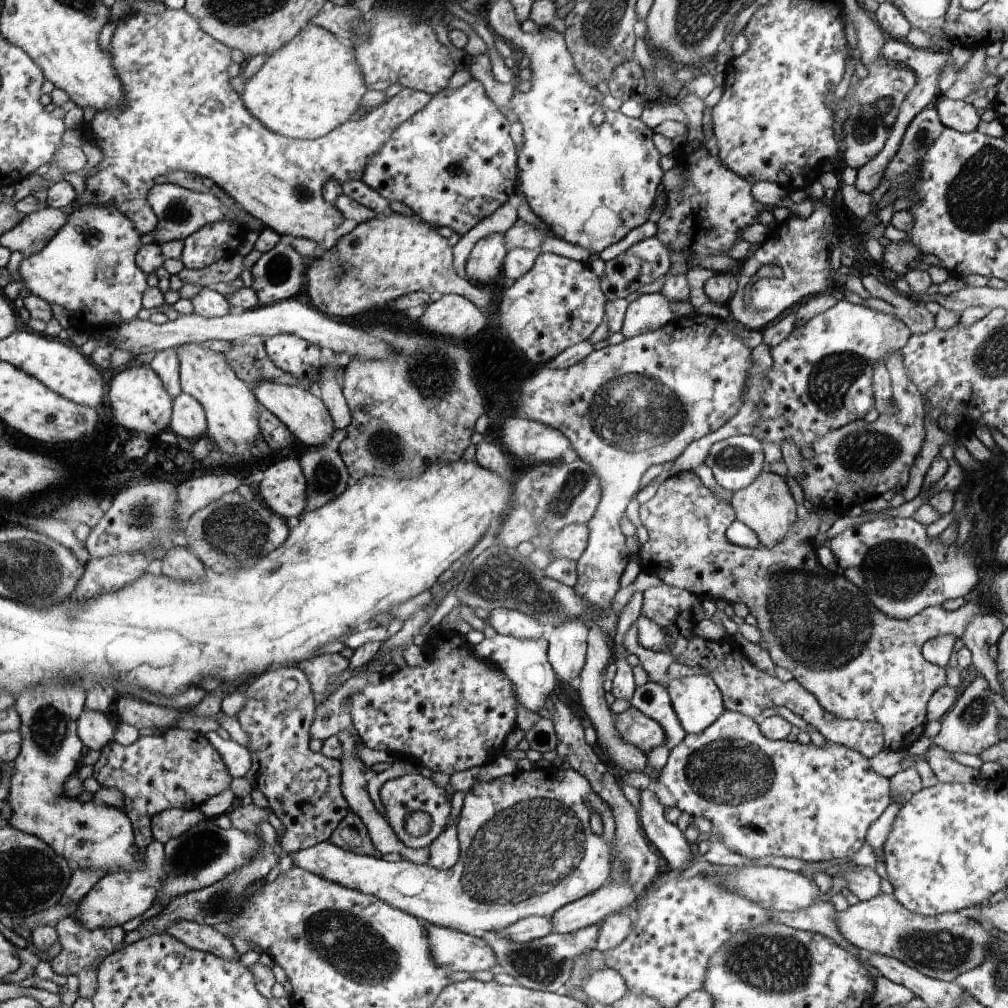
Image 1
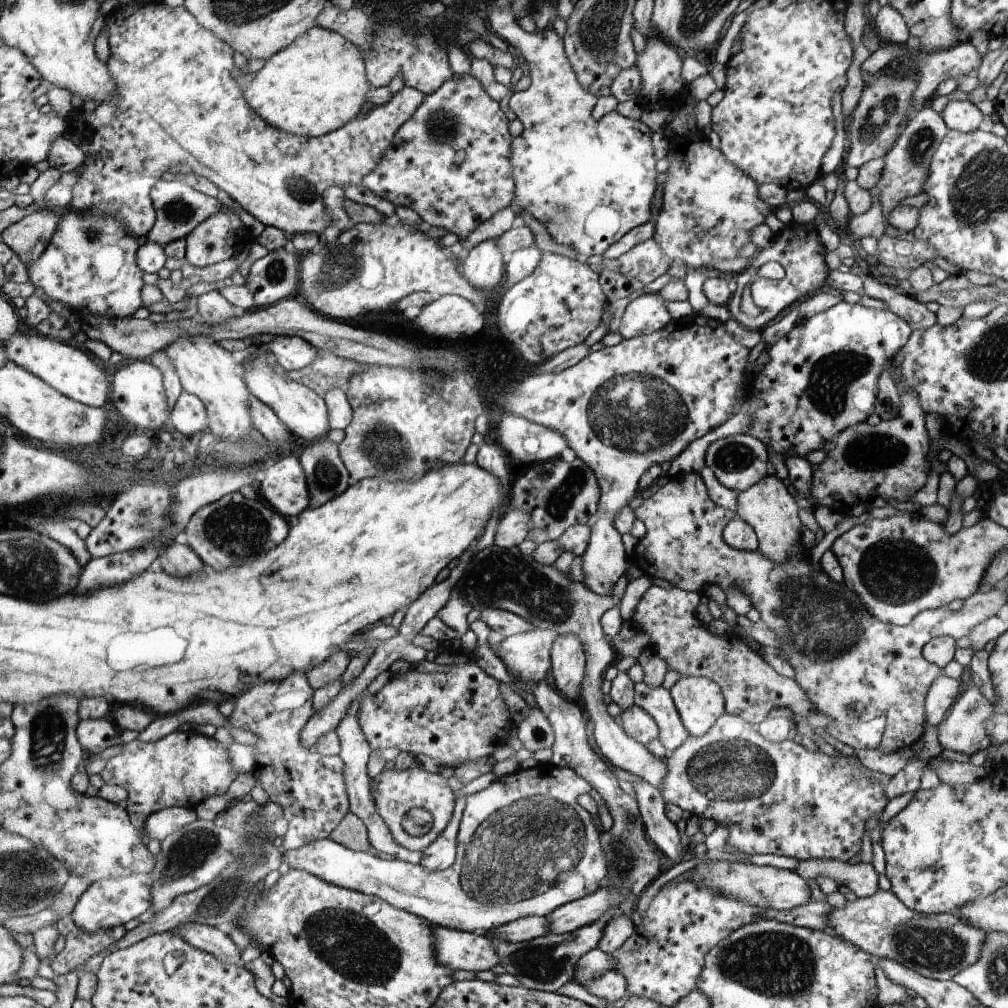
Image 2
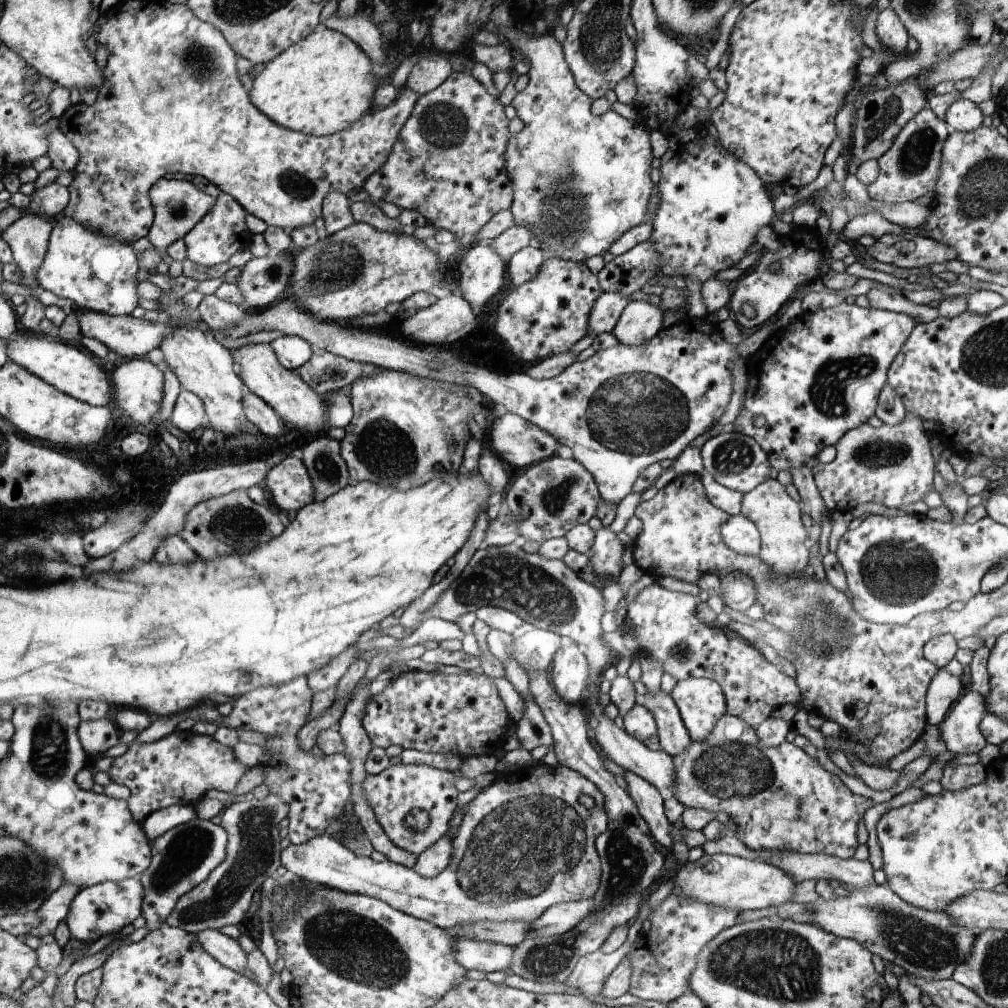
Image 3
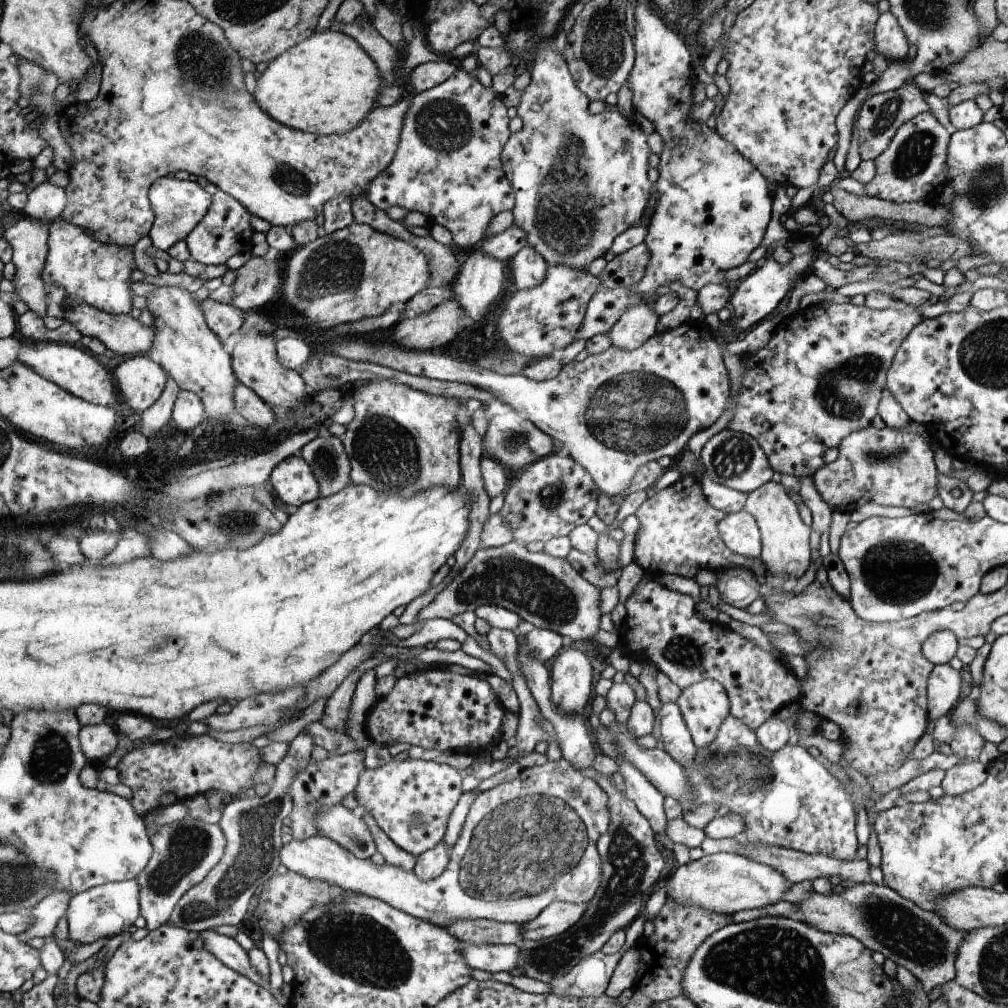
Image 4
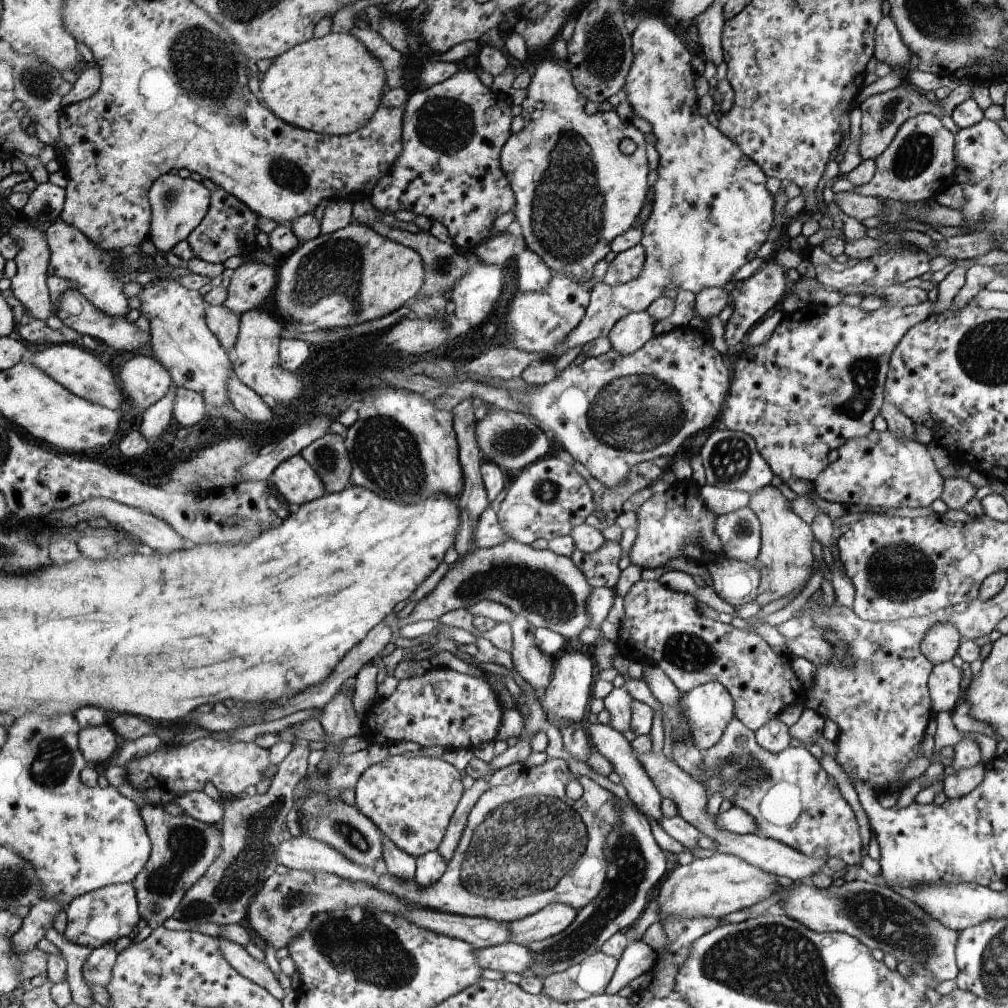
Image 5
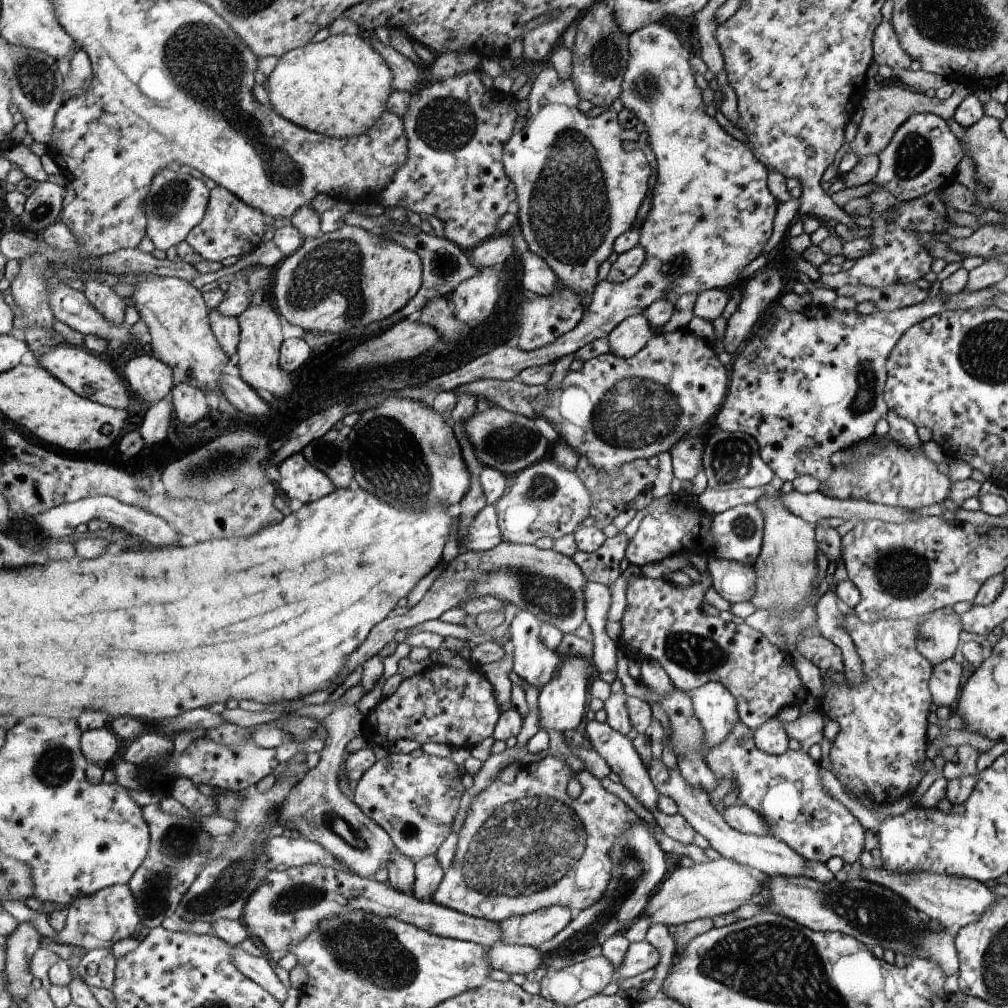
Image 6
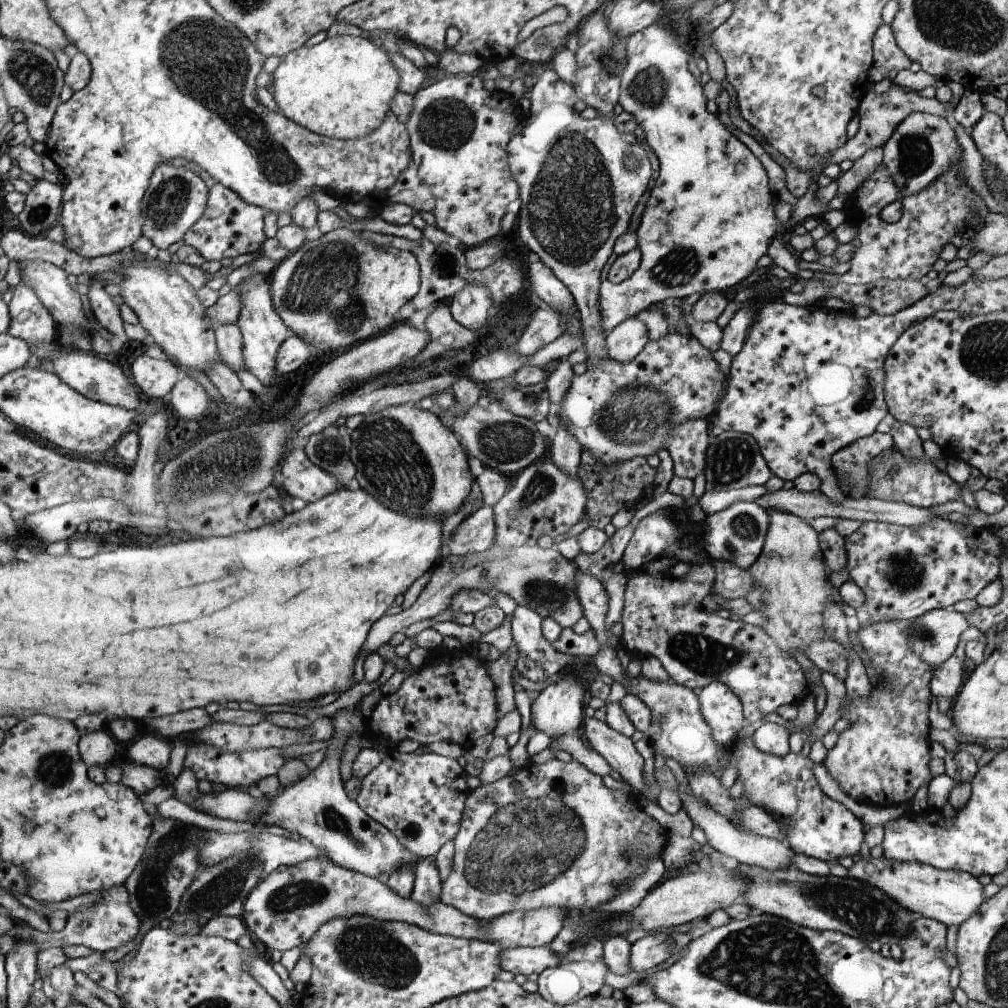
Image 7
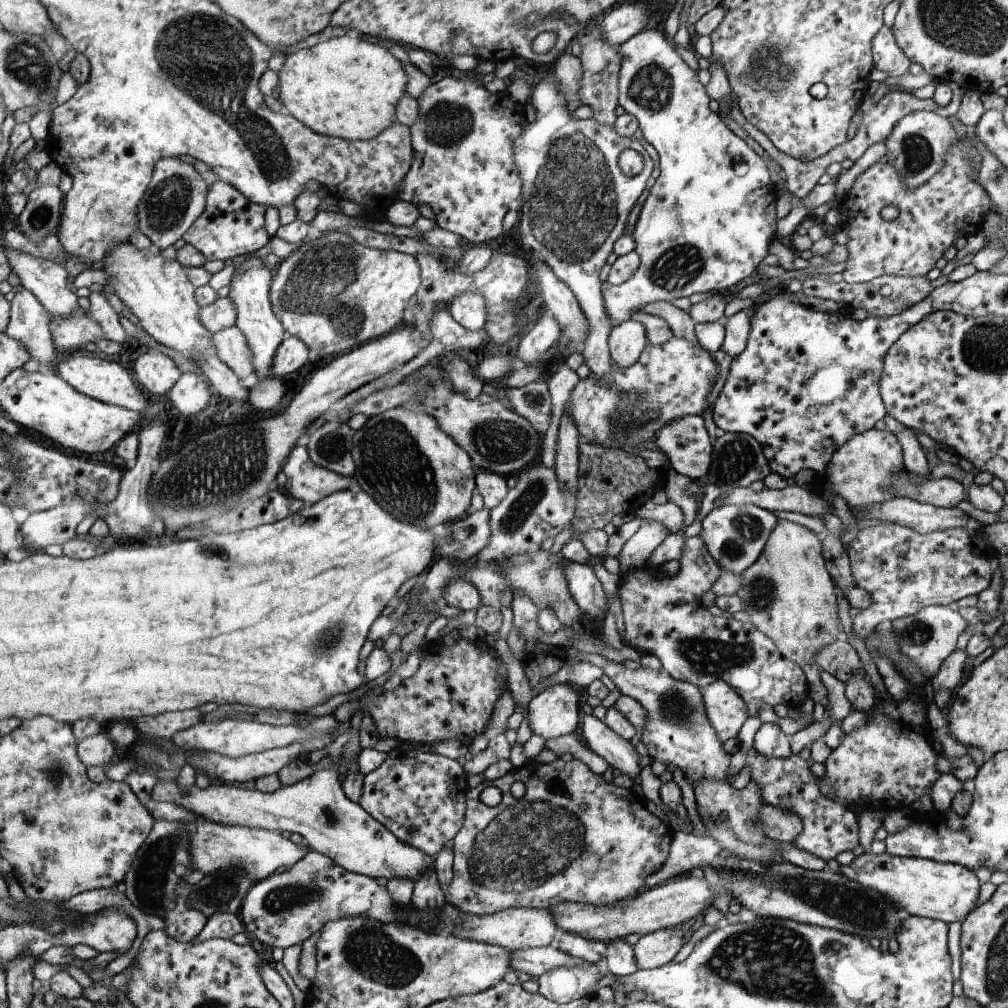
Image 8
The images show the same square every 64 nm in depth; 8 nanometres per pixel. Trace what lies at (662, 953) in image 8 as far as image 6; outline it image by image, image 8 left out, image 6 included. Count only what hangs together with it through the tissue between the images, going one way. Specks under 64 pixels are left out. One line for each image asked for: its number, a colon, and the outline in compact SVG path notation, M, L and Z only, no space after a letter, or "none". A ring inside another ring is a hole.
6: M645 940L643 942L631 942L627 952L625 952L625 958L621 960L621 968L617 968L615 980L609 982L609 988L605 988L601 994L615 996L619 992L621 980L637 976L637 974L653 968L657 962L659 962L659 954L651 944L647 944Z
7: M669 934L657 936L643 936L641 940L631 944L629 950L629 972L645 972L655 968L657 964L665 962L673 950L673 940Z

